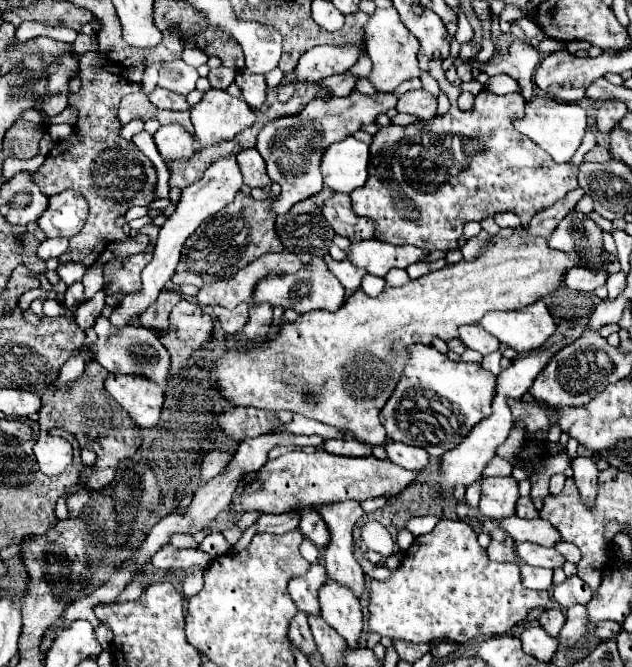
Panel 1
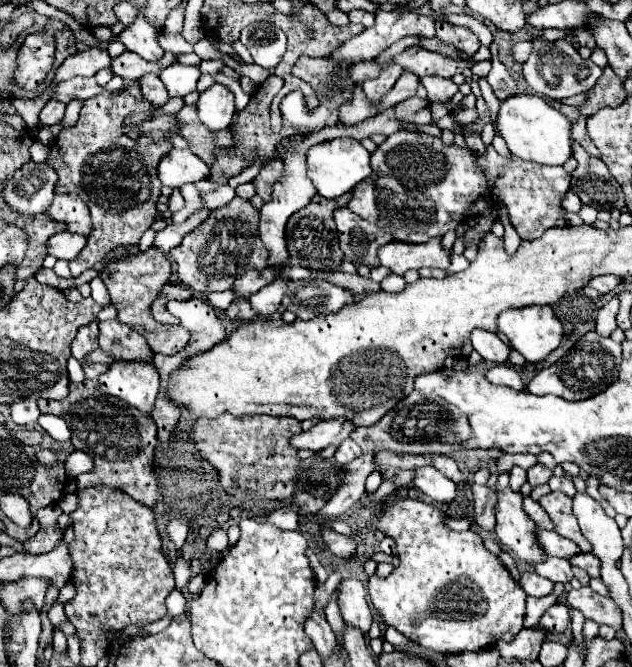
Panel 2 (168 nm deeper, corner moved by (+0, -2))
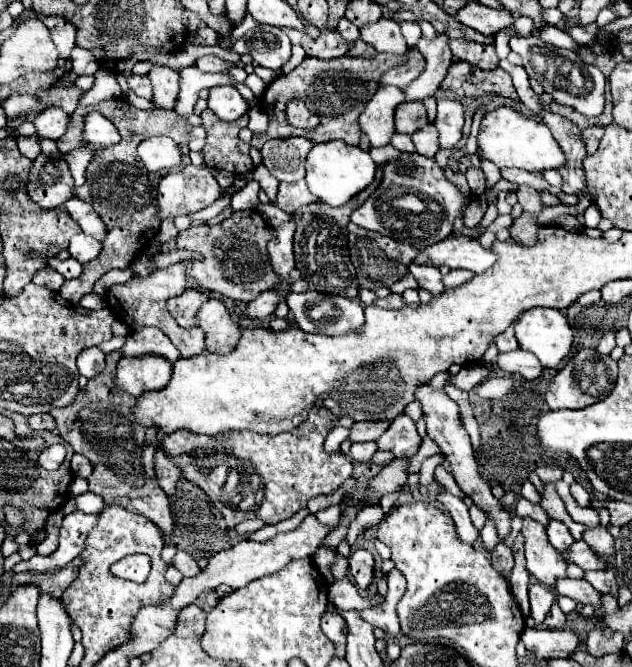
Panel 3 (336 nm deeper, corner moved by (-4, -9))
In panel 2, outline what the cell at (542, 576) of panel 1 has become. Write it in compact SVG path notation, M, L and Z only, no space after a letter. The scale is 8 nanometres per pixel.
M533 570L523 572L519 584L521 584L521 588L525 590L527 596L535 596L535 598L543 598L543 596L547 596L547 594L553 592L553 582L549 582L547 578L541 578Z

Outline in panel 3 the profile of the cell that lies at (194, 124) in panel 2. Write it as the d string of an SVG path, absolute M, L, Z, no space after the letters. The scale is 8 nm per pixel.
M209 109L201 113L203 127L207 129L207 145L203 147L203 163L211 169L225 169L233 175L241 175L253 169L251 157L239 153L239 131L247 125L247 115L233 123L221 123Z

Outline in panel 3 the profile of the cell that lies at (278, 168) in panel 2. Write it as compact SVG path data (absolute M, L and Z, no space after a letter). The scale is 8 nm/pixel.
M301 179L297 183L281 183L279 185L279 191L277 191L277 197L275 197L273 203L279 209L283 209L289 215L293 215L301 205L315 203L315 201L319 201L319 199L313 197L313 193L309 193L307 183Z

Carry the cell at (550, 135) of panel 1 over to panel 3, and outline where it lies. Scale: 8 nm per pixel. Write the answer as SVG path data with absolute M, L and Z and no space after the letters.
M499 107L485 113L479 129L477 143L483 149L483 157L501 167L517 167L525 171L547 171L565 165L565 155L557 145L551 129L545 123L537 123L533 117L521 115L515 107Z

